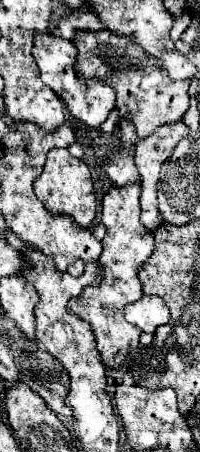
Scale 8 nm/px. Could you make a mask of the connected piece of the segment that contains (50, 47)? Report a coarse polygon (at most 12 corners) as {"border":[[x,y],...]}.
{"border":[[38,33],[42,81],[76,119],[100,127],[112,87],[76,75],[72,41]]}

